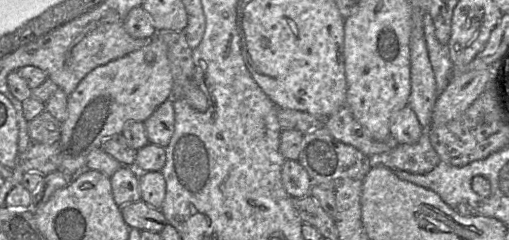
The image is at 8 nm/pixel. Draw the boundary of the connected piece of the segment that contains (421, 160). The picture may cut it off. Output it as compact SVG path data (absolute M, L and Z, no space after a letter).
M424 129L416 143L397 144L374 160L392 170L402 170L413 174L426 174L432 171L440 161L440 157L431 145L428 132Z

